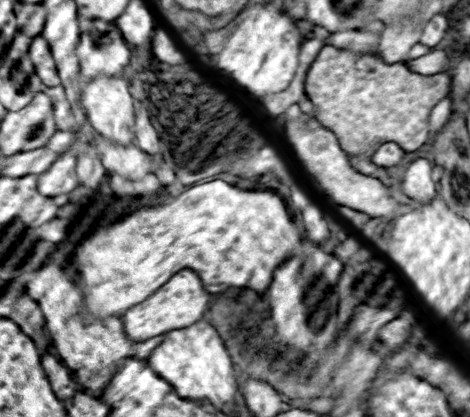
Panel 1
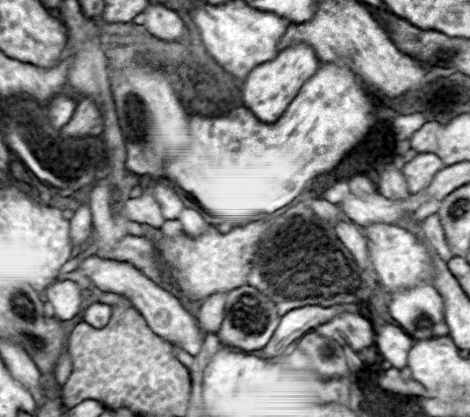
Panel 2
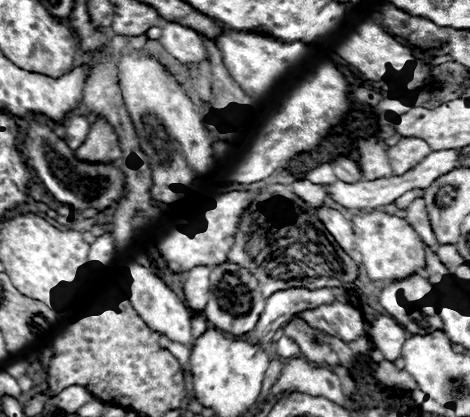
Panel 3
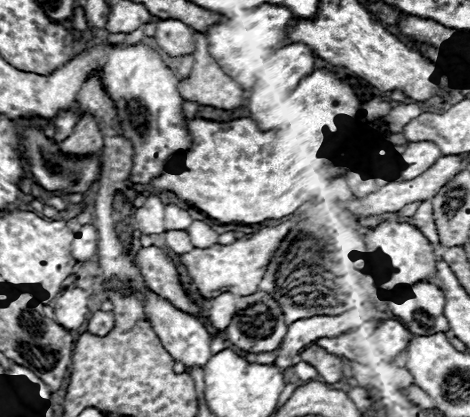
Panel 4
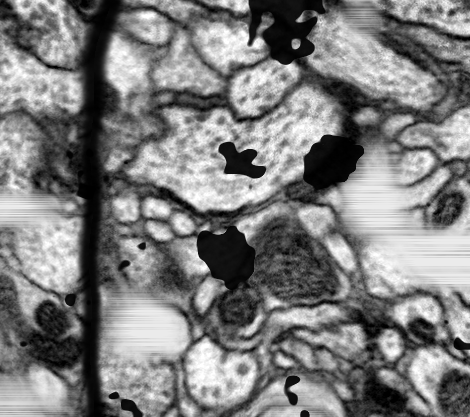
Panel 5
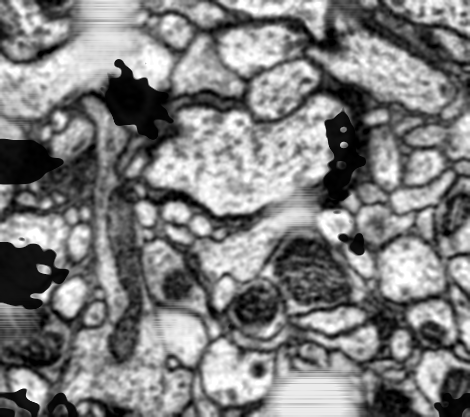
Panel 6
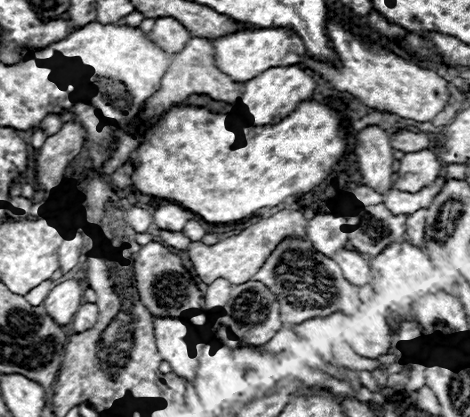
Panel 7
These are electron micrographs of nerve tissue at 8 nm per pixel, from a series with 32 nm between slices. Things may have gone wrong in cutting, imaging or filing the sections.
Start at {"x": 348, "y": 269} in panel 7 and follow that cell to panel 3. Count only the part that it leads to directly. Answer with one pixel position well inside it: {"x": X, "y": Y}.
{"x": 338, "y": 226}

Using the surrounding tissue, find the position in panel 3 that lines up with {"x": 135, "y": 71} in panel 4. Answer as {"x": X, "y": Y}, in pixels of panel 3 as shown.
{"x": 145, "y": 78}

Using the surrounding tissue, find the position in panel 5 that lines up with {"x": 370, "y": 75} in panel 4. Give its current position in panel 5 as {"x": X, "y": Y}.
{"x": 361, "y": 82}

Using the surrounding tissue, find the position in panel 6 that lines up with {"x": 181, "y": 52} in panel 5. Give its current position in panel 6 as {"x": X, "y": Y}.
{"x": 198, "y": 54}

